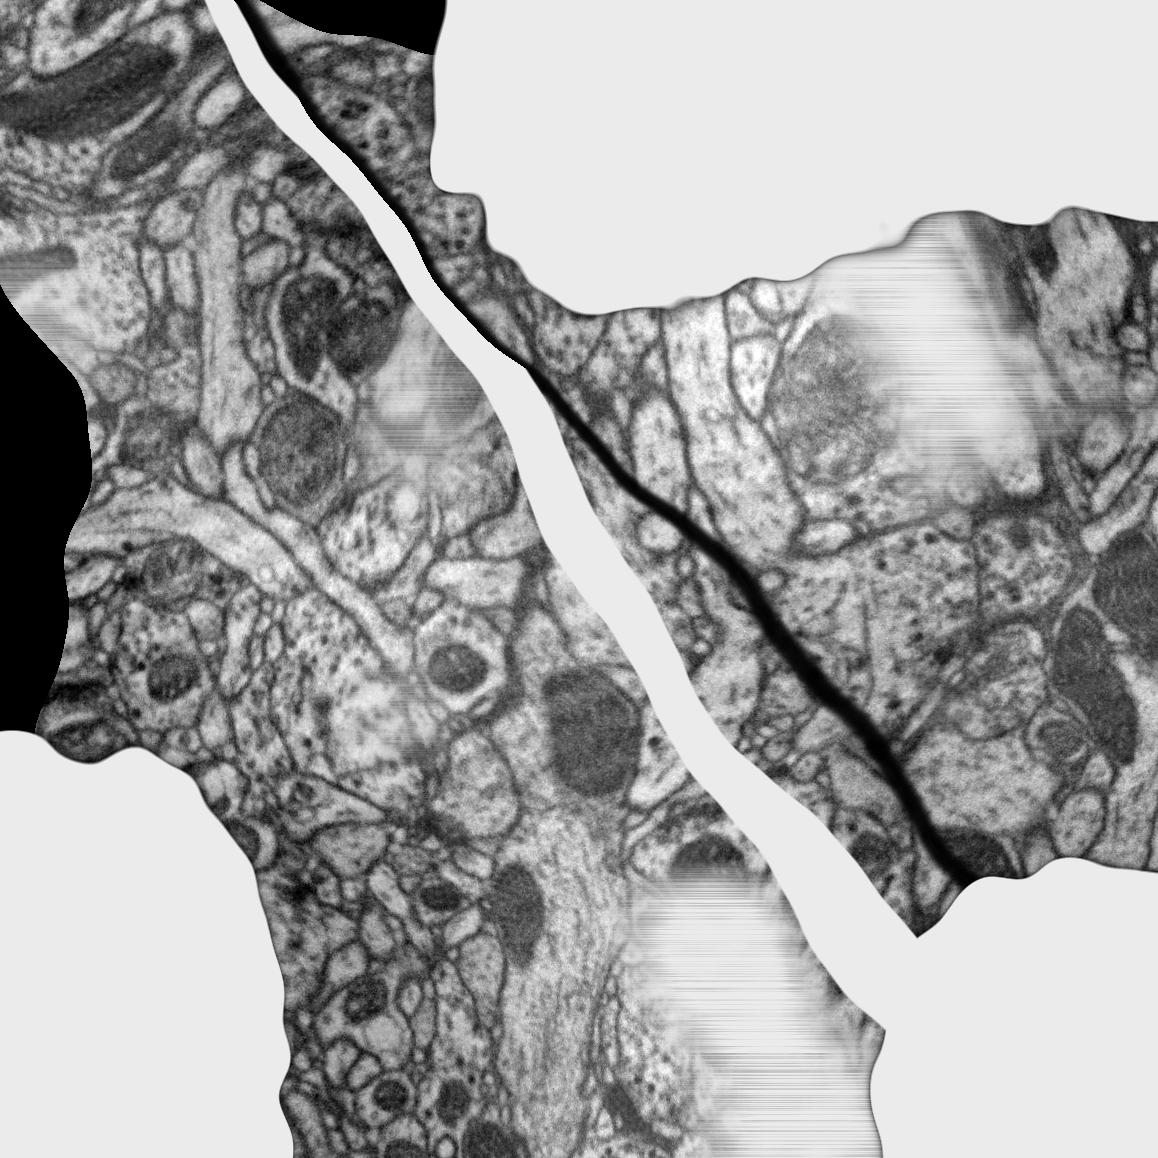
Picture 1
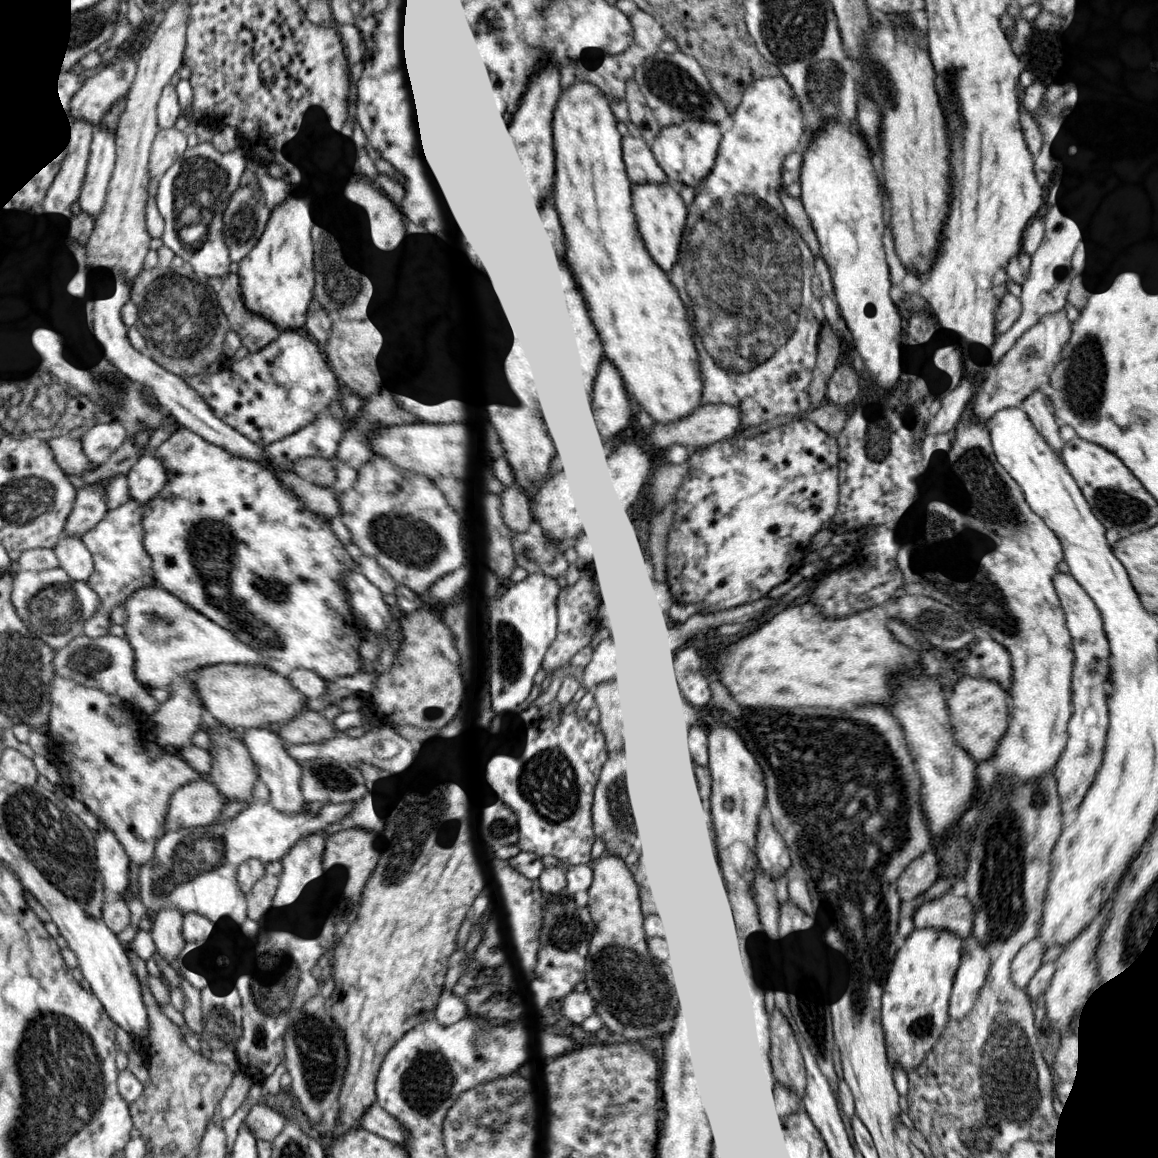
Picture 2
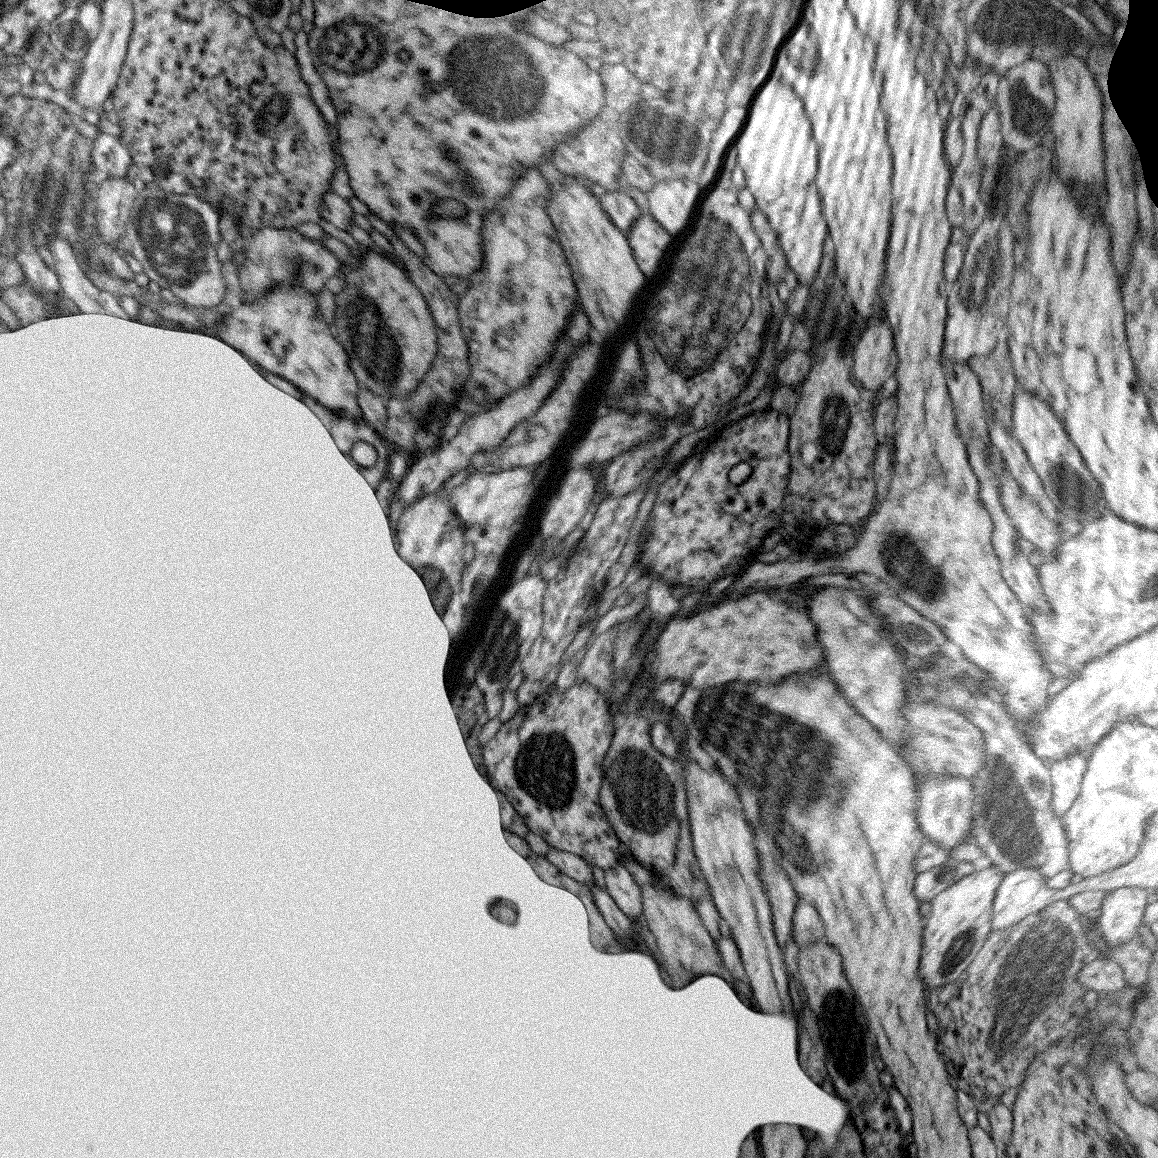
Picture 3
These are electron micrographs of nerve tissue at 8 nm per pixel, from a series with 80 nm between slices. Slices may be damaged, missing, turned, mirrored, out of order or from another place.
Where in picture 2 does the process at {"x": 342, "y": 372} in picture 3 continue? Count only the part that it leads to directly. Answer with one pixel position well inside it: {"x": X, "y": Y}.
{"x": 276, "y": 275}

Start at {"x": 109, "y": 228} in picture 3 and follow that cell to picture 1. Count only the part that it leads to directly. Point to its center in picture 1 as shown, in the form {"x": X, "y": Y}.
{"x": 262, "y": 266}

